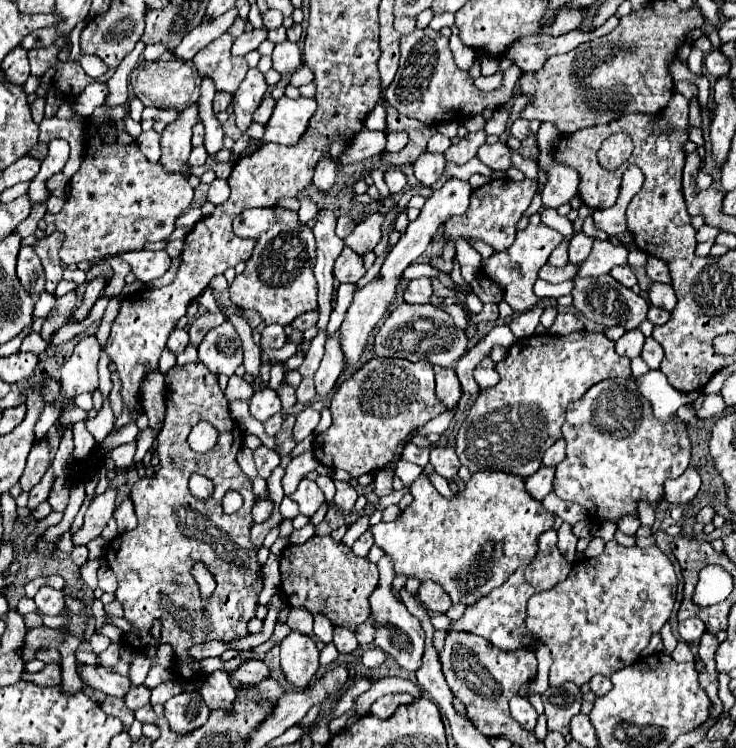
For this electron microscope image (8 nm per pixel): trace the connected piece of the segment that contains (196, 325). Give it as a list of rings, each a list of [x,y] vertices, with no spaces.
[[[205,313],[201,317],[197,317],[191,327],[189,327],[189,337],[191,337],[191,345],[199,345],[203,341],[203,337],[207,335],[207,331],[211,327],[217,327],[221,325],[225,319],[223,319],[223,313]]]

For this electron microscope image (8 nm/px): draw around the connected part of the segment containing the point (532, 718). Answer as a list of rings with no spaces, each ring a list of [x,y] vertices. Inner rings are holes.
[[[515,695],[515,699],[511,699],[509,707],[511,707],[513,719],[515,719],[523,729],[527,729],[527,731],[533,731],[533,729],[535,729],[535,723],[537,723],[537,711],[533,709],[533,705],[529,703],[527,697]]]

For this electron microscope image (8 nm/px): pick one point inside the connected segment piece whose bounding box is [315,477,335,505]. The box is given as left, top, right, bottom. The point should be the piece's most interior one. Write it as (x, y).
(325, 484)

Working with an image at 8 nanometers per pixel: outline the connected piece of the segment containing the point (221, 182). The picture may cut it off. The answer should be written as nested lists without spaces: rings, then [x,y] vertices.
[[[215,179],[211,185],[209,185],[209,193],[207,193],[207,201],[211,201],[213,205],[221,205],[229,199],[229,185],[225,179]]]

